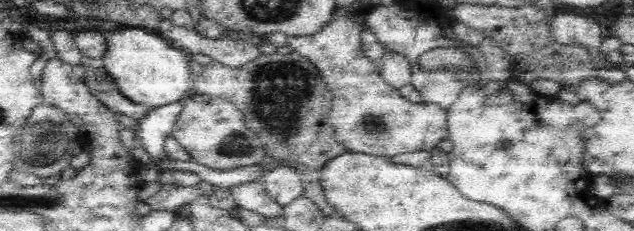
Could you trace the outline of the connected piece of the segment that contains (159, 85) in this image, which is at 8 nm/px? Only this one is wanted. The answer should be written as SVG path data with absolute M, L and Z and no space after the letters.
M121 28L120 30L112 31L108 34L103 32L98 32L97 30L81 30L72 32L74 44L76 48L84 53L85 56L91 57L91 59L103 59L103 67L105 71L111 76L111 79L114 81L114 84L118 87L118 90L125 96L127 99L130 99L133 103L147 106L148 108L156 108L164 105L169 105L170 103L179 102L183 103L185 98L189 98L193 91L193 83L194 78L191 76L191 70L189 70L189 60L190 55L188 53L184 53L183 51L176 48L172 45L168 40L165 40L161 35L155 33L154 31L150 31L146 28Z

